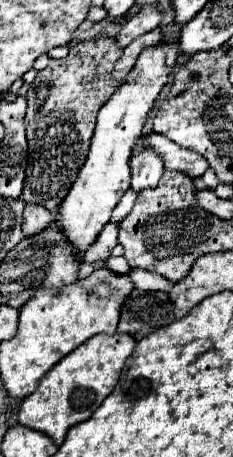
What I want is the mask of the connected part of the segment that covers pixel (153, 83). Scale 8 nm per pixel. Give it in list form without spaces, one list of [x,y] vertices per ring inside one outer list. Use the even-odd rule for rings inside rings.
[[[160,42],[158,46],[148,46],[138,56],[126,82],[118,86],[112,98],[100,108],[86,164],[82,166],[68,196],[60,204],[60,212],[56,216],[60,230],[66,234],[76,254],[82,254],[96,240],[98,232],[110,220],[114,206],[118,204],[122,194],[130,188],[130,164],[128,162],[132,158],[132,150],[142,136],[142,128],[148,120],[148,114],[162,86],[172,76],[176,58],[178,58],[176,42]]]

